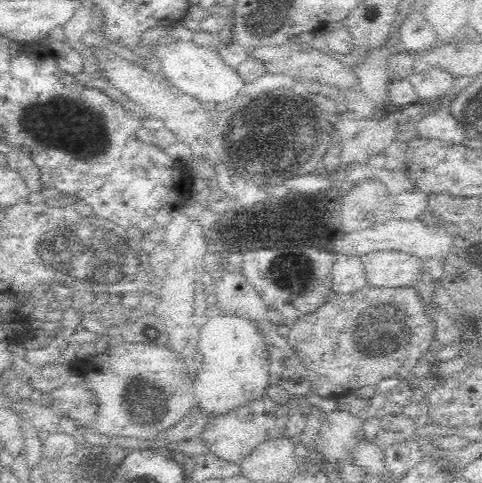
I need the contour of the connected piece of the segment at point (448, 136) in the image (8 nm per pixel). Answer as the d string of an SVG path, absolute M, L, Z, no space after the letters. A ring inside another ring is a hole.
M441 108L422 116L415 125L418 137L448 140L453 144L464 143L465 134L462 127L448 112Z

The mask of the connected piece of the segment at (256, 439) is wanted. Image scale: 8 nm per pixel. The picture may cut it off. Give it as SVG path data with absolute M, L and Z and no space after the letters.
M258 396L248 400L246 404L240 404L220 416L214 416L208 420L206 428L200 432L200 440L206 444L206 448L210 452L214 452L216 456L228 460L228 462L240 462L244 456L252 452L257 444L260 444L266 438L278 438L285 435L290 414L290 406L288 402L278 402L272 400L270 396Z

